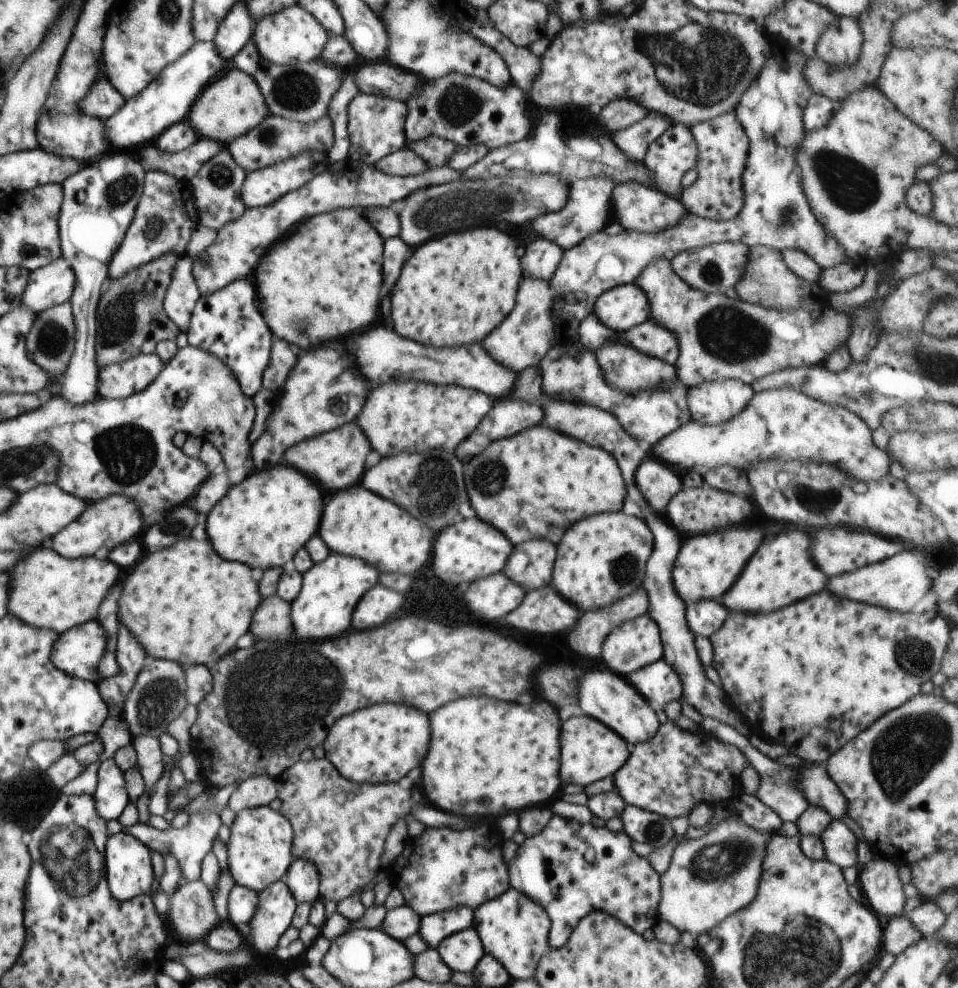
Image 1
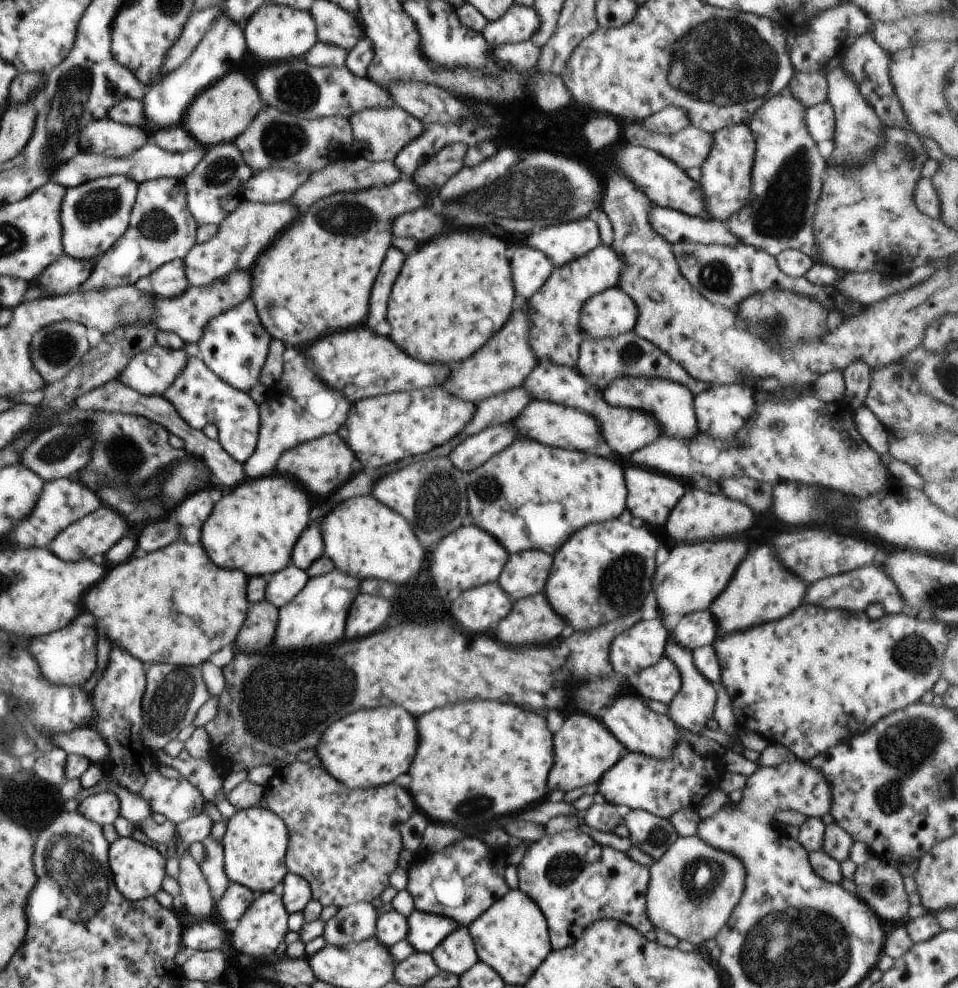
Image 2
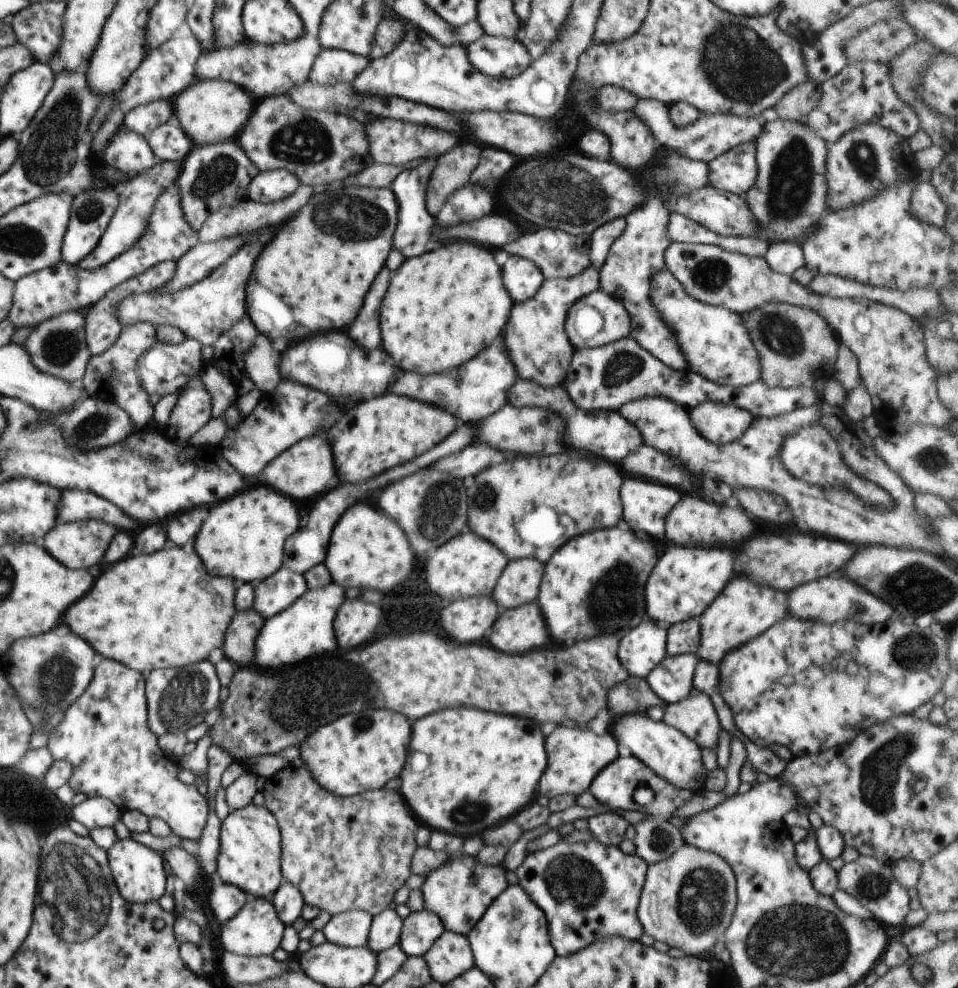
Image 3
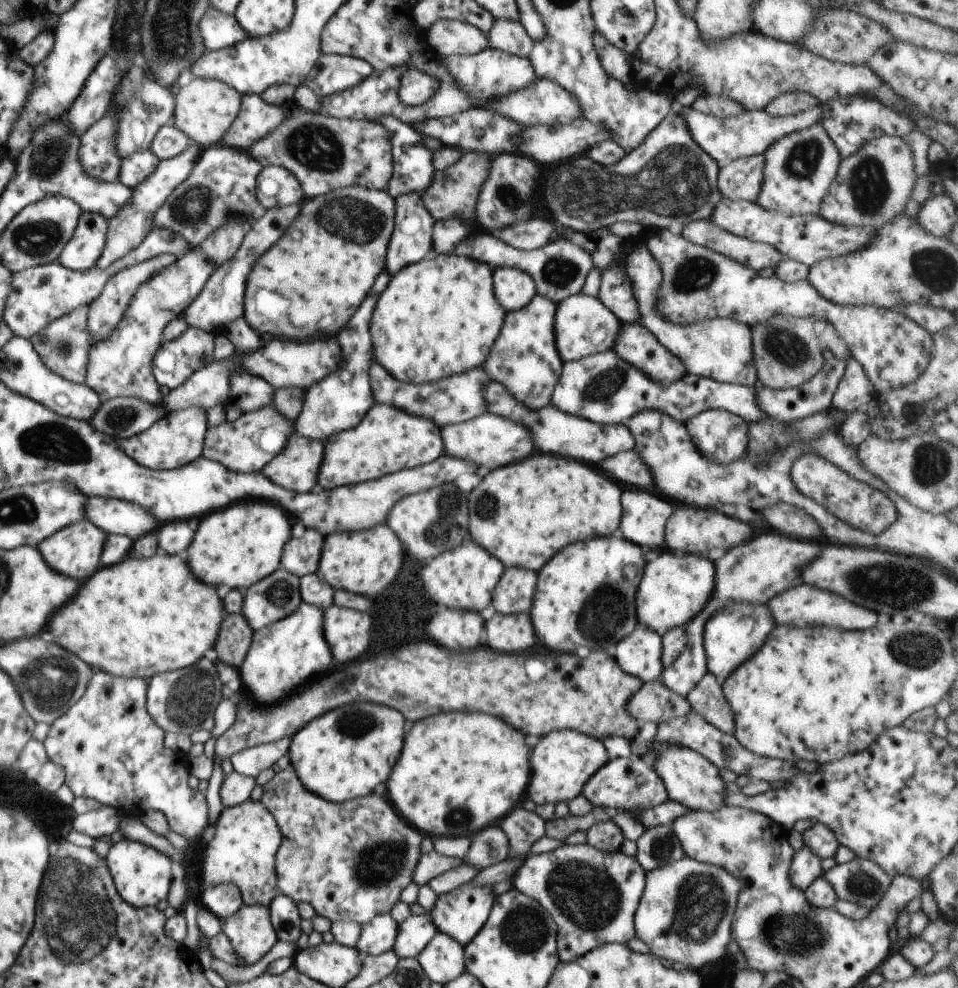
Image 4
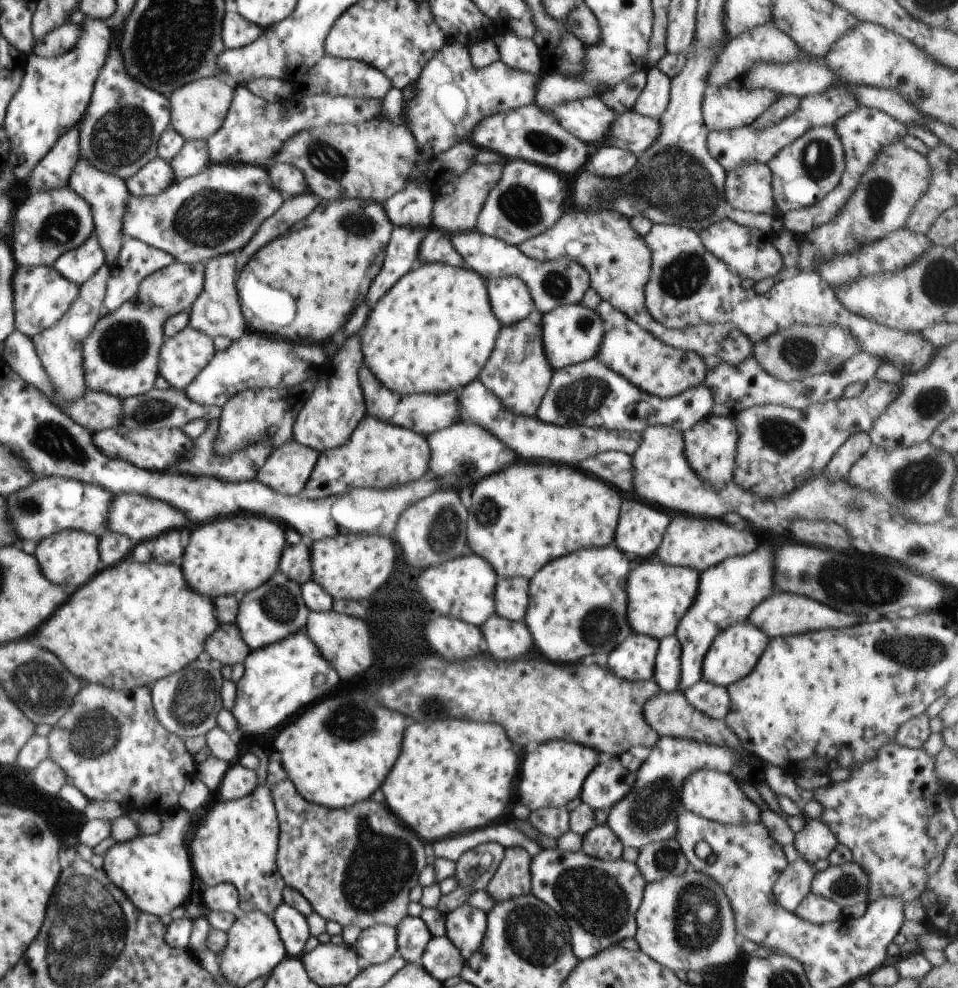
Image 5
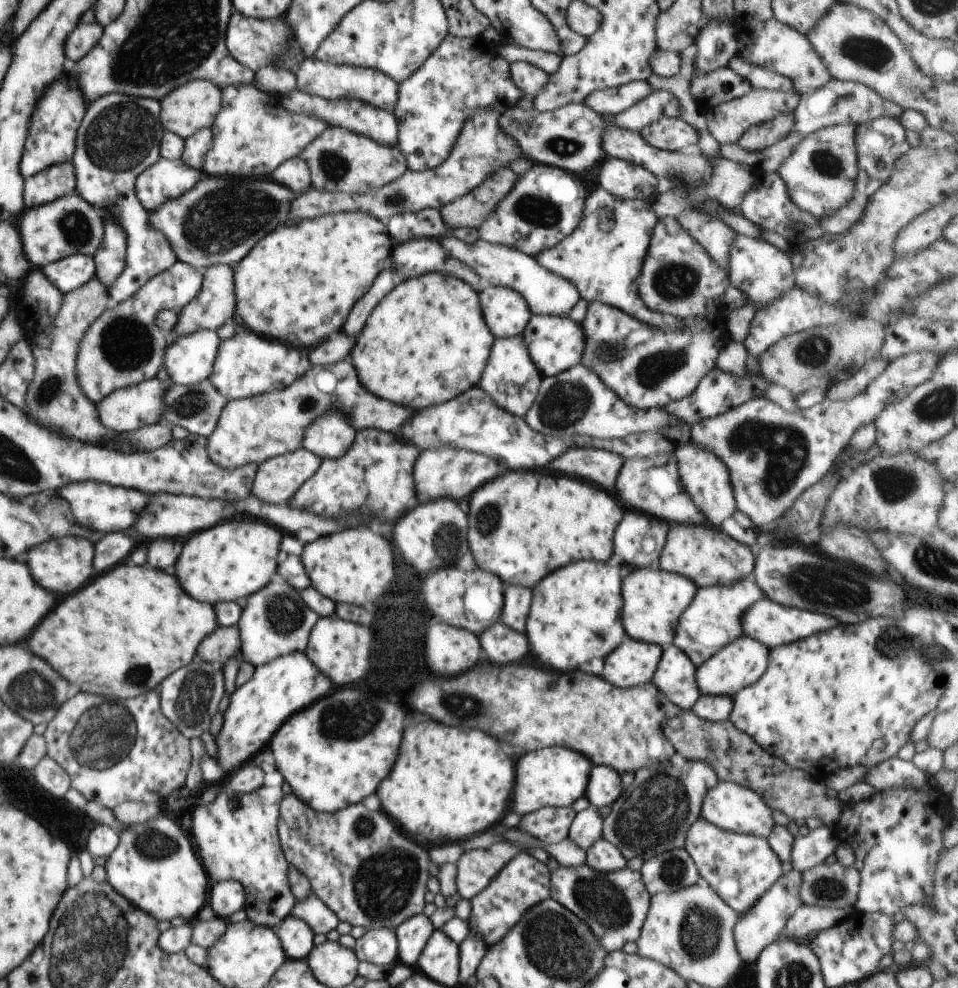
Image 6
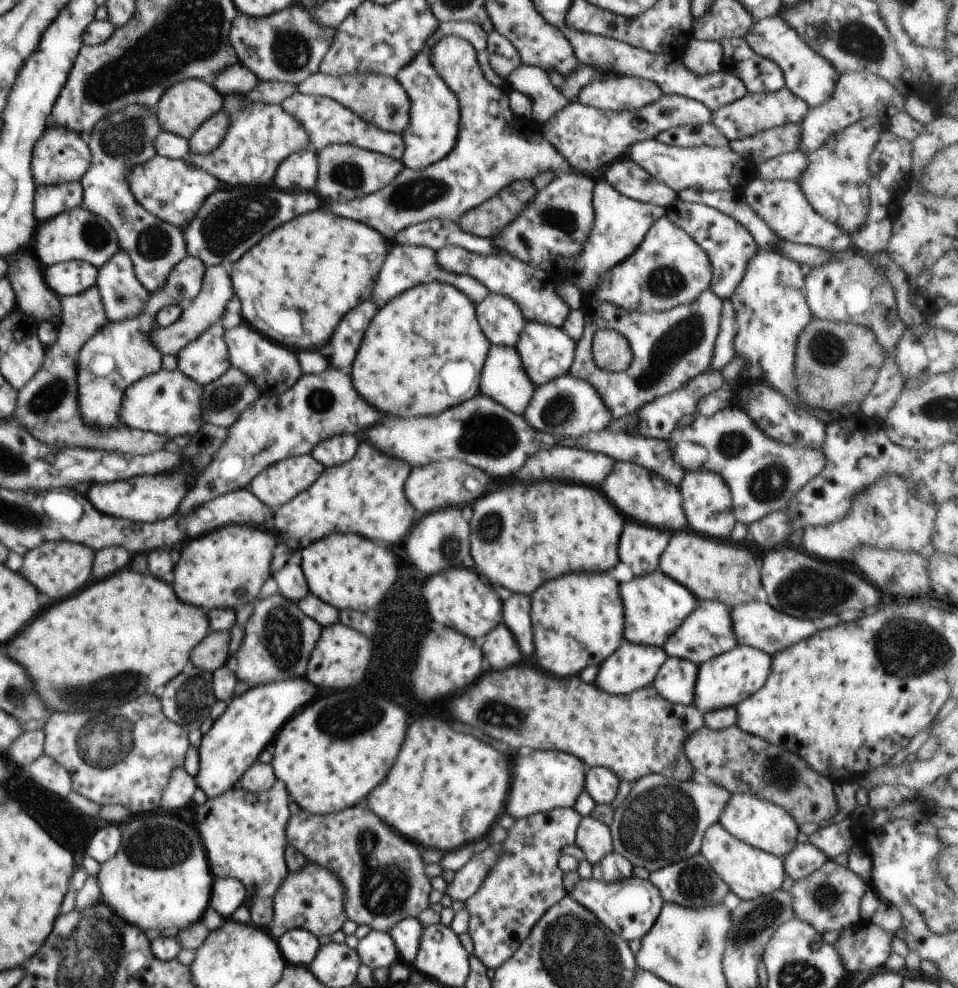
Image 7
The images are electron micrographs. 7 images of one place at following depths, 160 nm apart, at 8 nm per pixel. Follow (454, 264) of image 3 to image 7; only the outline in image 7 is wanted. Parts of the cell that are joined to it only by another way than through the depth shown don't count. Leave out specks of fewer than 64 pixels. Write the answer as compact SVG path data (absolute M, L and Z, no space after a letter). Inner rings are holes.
M439 282L420 284L394 298L392 304L374 316L350 368L356 392L380 412L404 418L440 414L480 394L480 375L492 344L476 320L476 308L470 302L456 287Z

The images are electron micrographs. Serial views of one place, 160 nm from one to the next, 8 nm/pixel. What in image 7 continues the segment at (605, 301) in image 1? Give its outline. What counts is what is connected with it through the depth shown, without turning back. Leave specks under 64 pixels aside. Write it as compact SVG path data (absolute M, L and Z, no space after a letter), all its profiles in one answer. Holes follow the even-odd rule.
M527 321L524 325L515 346L526 374L536 387L568 374L575 359L575 348L575 340L568 336L563 327L558 328L532 321Z

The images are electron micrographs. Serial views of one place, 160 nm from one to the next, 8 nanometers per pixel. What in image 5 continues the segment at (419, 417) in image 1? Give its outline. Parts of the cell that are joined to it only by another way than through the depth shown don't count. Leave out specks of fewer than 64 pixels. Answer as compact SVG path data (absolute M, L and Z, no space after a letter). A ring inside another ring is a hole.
M366 415L356 426L344 446L320 453L311 477L300 496L313 501L348 494L358 487L383 488L408 485L420 480L427 471L430 460L427 436L413 430L390 426Z

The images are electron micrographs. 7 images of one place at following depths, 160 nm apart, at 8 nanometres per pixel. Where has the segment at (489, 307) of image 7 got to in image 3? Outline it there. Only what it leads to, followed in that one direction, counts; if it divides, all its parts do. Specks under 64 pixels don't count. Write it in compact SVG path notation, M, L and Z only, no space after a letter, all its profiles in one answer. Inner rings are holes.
M511 255L502 266L502 278L504 288L508 290L515 304L533 298L545 280L542 270L534 262L515 255Z

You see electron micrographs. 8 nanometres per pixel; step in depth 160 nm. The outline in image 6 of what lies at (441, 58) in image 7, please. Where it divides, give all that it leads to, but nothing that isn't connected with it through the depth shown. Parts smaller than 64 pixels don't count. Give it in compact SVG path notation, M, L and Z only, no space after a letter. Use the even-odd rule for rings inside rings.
M476 110L466 122L453 146L452 153L438 166L426 171L410 171L396 178L394 182L386 184L380 190L374 190L370 194L345 194L328 193L316 188L310 188L304 193L297 194L290 206L288 218L316 218L322 214L336 214L336 212L364 212L378 220L387 221L394 214L404 212L418 212L426 208L440 208L448 202L454 202L462 196L475 190L498 168L507 168L512 160L524 157L524 152L516 144L516 140L498 124L501 113L496 110Z

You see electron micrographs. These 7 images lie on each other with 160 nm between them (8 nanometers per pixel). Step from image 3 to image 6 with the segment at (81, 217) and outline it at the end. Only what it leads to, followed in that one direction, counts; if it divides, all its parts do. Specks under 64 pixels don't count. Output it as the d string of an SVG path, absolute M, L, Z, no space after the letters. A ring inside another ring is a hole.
M74 254L55 261L41 269L46 278L64 295L84 286L95 276L93 256Z

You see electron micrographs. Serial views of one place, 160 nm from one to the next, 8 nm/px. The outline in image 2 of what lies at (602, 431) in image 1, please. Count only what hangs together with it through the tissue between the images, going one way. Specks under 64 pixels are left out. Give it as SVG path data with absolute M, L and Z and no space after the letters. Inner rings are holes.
M530 401L511 421L513 428L524 438L536 440L540 444L548 444L554 448L568 448L568 450L582 450L582 452L596 452L598 444L602 442L598 434L598 426L592 418L580 414L578 410L564 408L548 401Z

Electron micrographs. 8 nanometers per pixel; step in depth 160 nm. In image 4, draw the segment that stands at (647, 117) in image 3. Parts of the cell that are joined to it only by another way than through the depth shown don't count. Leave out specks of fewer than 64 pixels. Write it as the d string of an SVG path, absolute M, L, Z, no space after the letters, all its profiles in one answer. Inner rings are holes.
M674 103L673 110L676 114L680 114L686 120L688 132L692 136L692 140L718 164L719 167L724 167L730 162L734 162L741 157L764 155L770 144L774 144L776 140L784 138L786 134L805 130L814 124L820 123L822 118L821 103L806 112L794 114L794 116L774 117L770 116L763 110L760 111L745 111L738 116L728 116L728 118L716 118L710 114L702 114L696 112L694 108L682 106L679 107Z

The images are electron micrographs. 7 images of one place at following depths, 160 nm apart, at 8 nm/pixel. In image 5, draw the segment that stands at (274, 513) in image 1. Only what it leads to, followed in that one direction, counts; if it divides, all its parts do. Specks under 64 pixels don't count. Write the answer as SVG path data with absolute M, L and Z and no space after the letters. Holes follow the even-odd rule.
M250 513L198 526L187 540L182 557L182 572L188 586L213 600L262 586L279 570L282 551L288 545L284 527L278 521Z

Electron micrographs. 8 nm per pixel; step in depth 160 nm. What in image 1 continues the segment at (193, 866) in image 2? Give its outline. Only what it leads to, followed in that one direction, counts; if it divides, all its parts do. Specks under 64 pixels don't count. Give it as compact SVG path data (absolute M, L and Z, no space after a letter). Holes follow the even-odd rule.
M202 879L187 881L180 884L177 891L169 897L170 920L168 927L176 930L183 943L202 941L212 928L222 924L213 901L212 892L210 889L205 890L204 886L205 882Z

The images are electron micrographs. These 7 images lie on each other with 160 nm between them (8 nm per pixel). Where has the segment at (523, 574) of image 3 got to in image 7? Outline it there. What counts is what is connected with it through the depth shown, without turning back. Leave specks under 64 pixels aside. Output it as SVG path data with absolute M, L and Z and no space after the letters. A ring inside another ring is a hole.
M512 593L511 597L503 602L503 623L511 630L520 652L524 656L531 656L535 652L532 642L532 622L530 622L530 598L520 593Z

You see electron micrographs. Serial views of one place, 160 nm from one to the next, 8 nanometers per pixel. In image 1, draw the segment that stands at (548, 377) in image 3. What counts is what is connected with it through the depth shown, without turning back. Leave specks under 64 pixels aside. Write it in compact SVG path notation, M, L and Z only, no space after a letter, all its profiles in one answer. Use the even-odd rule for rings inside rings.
M772 36L769 39L773 47L771 58L734 110L749 138L747 166L741 180L744 204L738 216L732 220L715 221L687 212L678 225L662 233L639 233L623 228L618 234L609 235L602 230L564 251L563 259L548 281L554 293L551 308L554 346L574 343L572 338L578 334L580 323L593 312L595 300L601 294L615 286L634 283L645 266L659 258L670 261L680 251L689 248L730 241L777 251L794 249L805 252L822 269L848 260L839 242L824 230L811 211L797 163L797 152L806 134L803 112L813 95L803 75L808 57L785 47Z

